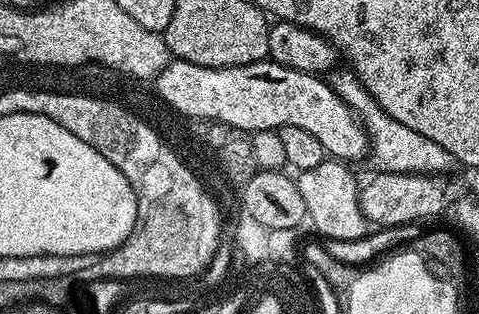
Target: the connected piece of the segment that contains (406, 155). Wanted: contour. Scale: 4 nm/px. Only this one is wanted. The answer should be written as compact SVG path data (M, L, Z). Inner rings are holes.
M333 69L327 72L326 81L342 101L360 120L365 132L367 142L370 144L370 155L372 151L372 163L376 166L377 172L385 171L386 173L406 173L407 175L442 175L447 176L448 171L457 170L458 164L456 158L442 145L437 145L435 141L430 141L430 137L422 137L414 129L402 125L402 121L394 121L378 101L365 89L360 78L350 69Z

